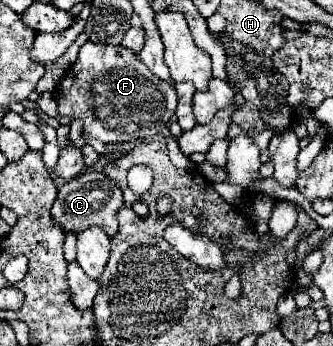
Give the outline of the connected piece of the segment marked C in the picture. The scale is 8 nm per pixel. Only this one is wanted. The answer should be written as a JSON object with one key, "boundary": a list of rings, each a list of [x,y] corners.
{"boundary":[[[87,171],[87,173],[79,175],[77,179],[71,179],[69,183],[65,183],[59,189],[51,213],[65,231],[77,233],[91,225],[101,225],[113,237],[119,231],[115,213],[121,207],[123,207],[123,193],[119,191],[117,183],[111,183],[111,179],[107,179],[107,175],[103,175],[101,171]]]}

